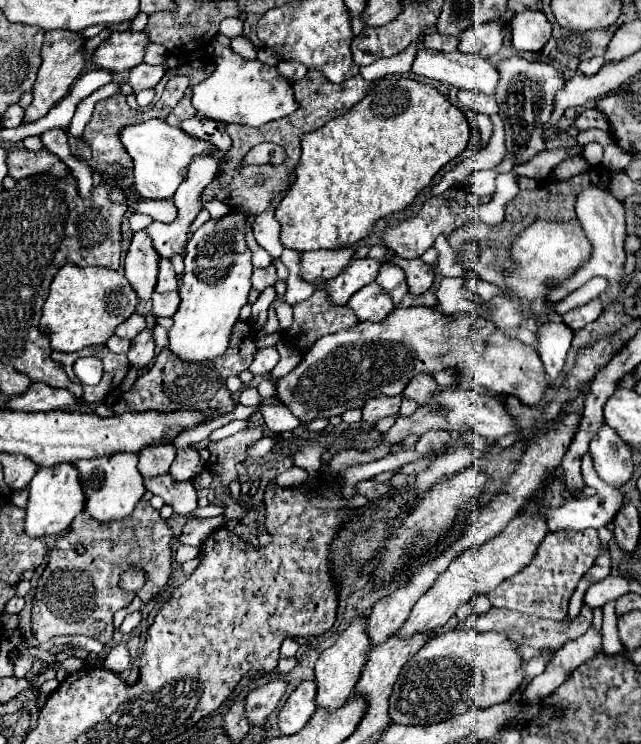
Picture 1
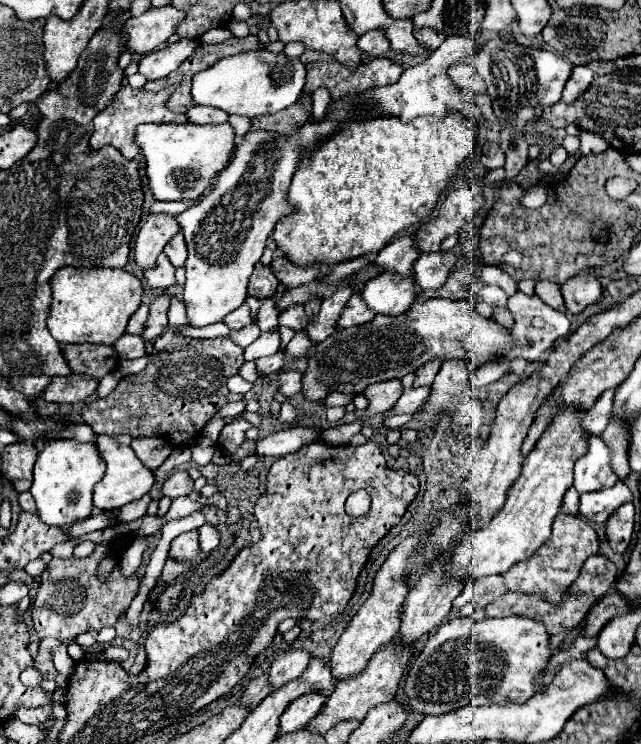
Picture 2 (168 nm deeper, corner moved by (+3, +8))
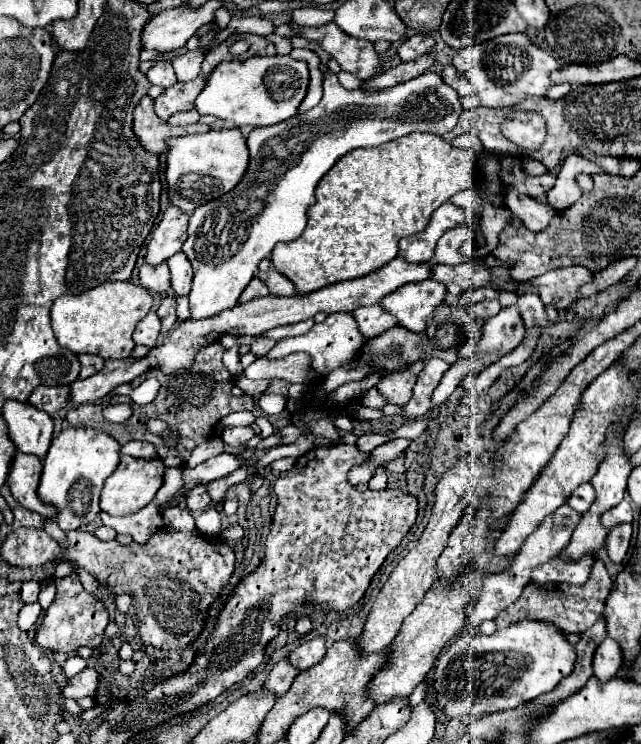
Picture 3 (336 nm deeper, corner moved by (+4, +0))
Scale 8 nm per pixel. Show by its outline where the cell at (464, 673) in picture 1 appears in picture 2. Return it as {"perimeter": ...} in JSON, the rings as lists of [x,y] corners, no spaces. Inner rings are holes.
{"perimeter":[[[468,616],[448,620],[434,634],[428,636],[422,650],[414,652],[408,662],[408,670],[404,676],[404,696],[408,700],[406,708],[426,716],[444,714],[454,708],[466,706],[478,696],[486,696],[486,704],[506,704],[506,700],[528,700],[534,694],[534,680],[538,680],[538,676],[544,676],[544,668],[548,666],[548,660],[552,656],[548,640],[550,634],[542,628],[542,624],[526,620],[524,616],[484,620]]]}

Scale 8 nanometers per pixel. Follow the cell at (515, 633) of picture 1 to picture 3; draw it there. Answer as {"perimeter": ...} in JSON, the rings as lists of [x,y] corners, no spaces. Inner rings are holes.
{"perimeter":[[[595,558],[593,566],[591,566],[591,576],[579,590],[565,590],[565,592],[557,590],[557,592],[543,592],[541,594],[541,590],[535,590],[535,586],[529,584],[523,590],[523,594],[517,598],[517,602],[513,602],[509,608],[499,612],[495,624],[497,624],[497,628],[505,628],[509,624],[523,622],[523,620],[543,620],[543,622],[553,622],[557,628],[565,630],[567,634],[569,632],[583,634],[587,628],[591,628],[601,618],[605,600],[611,592],[611,586],[613,586],[613,580],[609,578],[605,564]]]}

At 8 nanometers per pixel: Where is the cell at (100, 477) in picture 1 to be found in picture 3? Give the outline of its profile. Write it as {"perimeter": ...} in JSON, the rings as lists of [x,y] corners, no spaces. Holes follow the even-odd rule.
{"perimeter":[[[123,456],[115,474],[109,476],[109,480],[105,482],[105,488],[101,492],[101,510],[111,516],[125,516],[131,512],[139,512],[155,498],[157,490],[163,486],[163,474],[165,474],[165,464],[157,458],[143,460],[143,458]]]}

